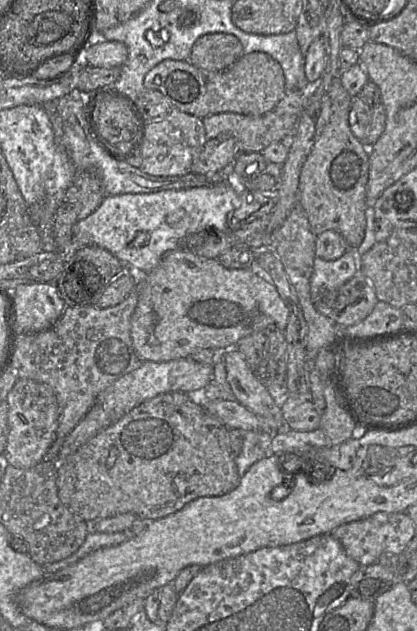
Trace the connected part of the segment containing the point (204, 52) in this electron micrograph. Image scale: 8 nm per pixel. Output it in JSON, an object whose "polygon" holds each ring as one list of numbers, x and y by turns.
{"polygon":[[208,33,196,40,189,62,206,71,221,71,244,54,240,40,229,33]]}

